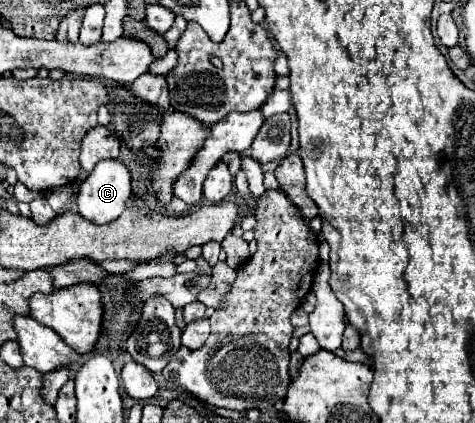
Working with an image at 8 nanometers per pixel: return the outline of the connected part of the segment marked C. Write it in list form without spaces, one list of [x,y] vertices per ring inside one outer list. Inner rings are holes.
[[[103,160],[93,168],[93,172],[87,176],[87,180],[81,184],[77,194],[77,208],[79,214],[93,224],[109,224],[119,218],[119,214],[127,208],[131,198],[131,176],[129,168],[121,164],[119,160]]]

